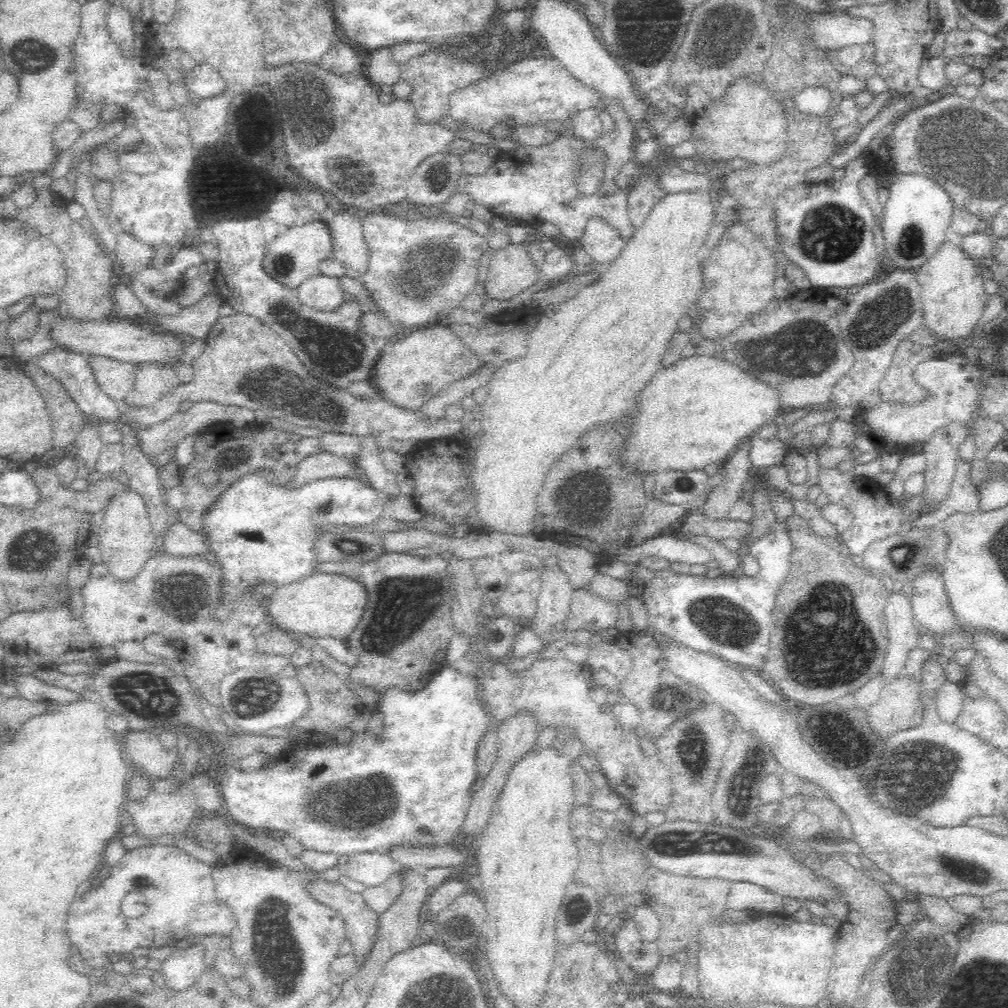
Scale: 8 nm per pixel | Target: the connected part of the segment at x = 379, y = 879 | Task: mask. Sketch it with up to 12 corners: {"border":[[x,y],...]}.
{"border":[[386,854],[344,858],[346,876],[380,886],[392,874]]}

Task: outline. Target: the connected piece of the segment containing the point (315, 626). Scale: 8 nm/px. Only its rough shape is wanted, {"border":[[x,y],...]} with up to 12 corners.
{"border":[[312,574],[266,599],[281,628],[348,638],[368,588]]}

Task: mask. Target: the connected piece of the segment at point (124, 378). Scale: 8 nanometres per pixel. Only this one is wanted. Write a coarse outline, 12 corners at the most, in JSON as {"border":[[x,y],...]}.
{"border":[[89,353],[100,392],[123,403],[136,367]]}

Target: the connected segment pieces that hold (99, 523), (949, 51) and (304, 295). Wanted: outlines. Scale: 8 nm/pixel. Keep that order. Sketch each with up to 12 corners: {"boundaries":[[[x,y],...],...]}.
{"boundaries":[[[140,495],[112,497],[96,519],[102,564],[139,575],[156,534]],[[974,28],[945,35],[944,56],[993,56],[1001,38]],[[320,274],[294,292],[300,304],[334,312],[344,302],[338,281]]]}

